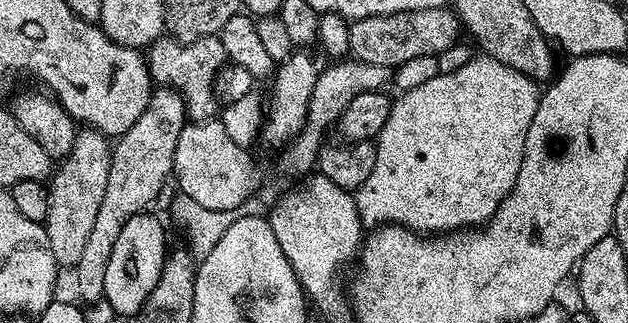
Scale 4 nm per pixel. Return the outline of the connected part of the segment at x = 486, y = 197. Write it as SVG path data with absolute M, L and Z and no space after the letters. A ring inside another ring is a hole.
M486 55L478 56L472 61L465 62L460 69L455 69L452 73L440 71L435 78L404 92L400 96L400 101L396 100L392 104L389 119L385 119L385 127L381 127L379 136L374 142L375 162L373 163L373 171L369 171L369 175L353 193L356 211L359 213L359 219L364 226L378 227L388 223L404 225L407 229L420 235L438 235L468 227L479 227L491 220L499 204L507 198L513 183L517 183L517 175L521 171L525 135L529 131L529 123L533 123L540 90L537 88L536 82L526 77L521 71L517 71L500 61L494 61Z

